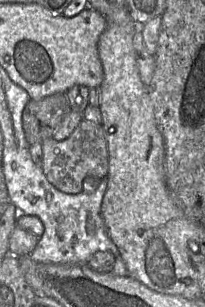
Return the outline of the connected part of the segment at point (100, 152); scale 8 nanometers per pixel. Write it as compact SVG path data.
M82 119L69 137L57 141L52 137L42 142L43 161L41 164L47 180L58 190L68 194L82 192L83 180L92 176L103 179L108 174L109 155L102 124Z

